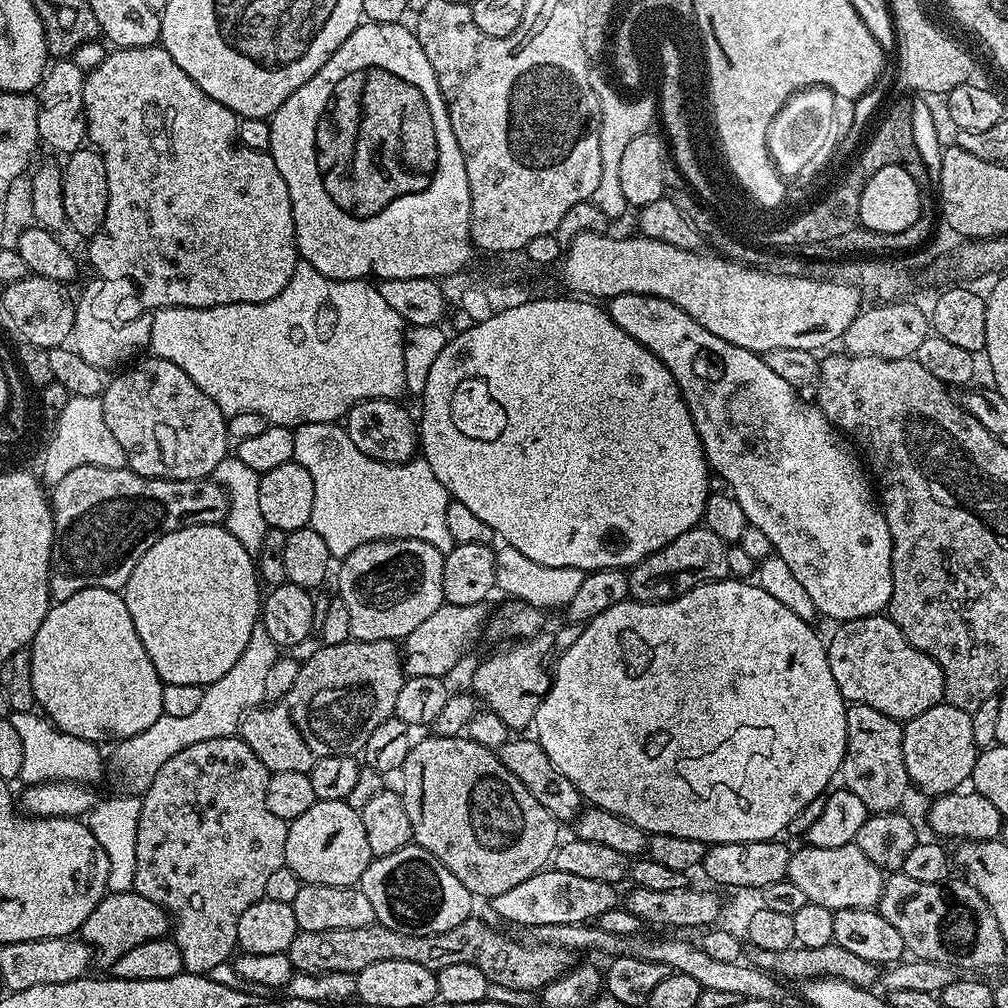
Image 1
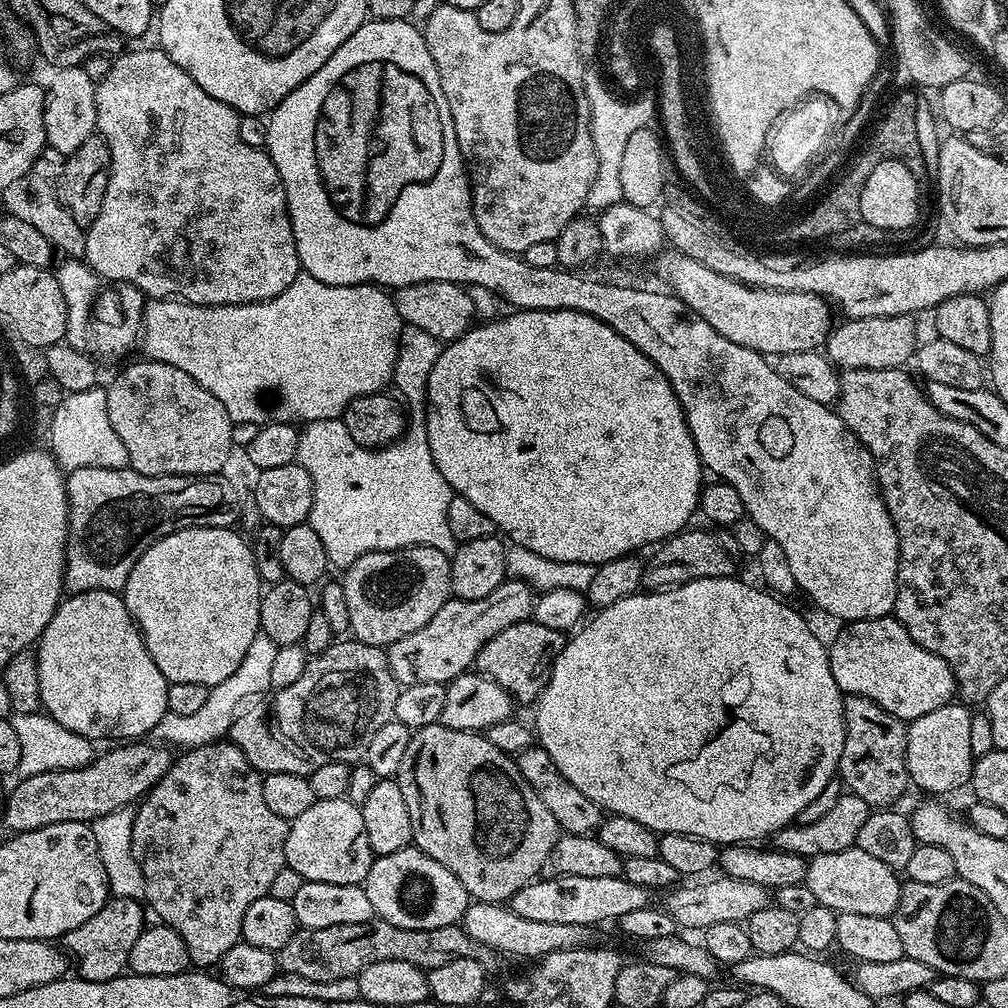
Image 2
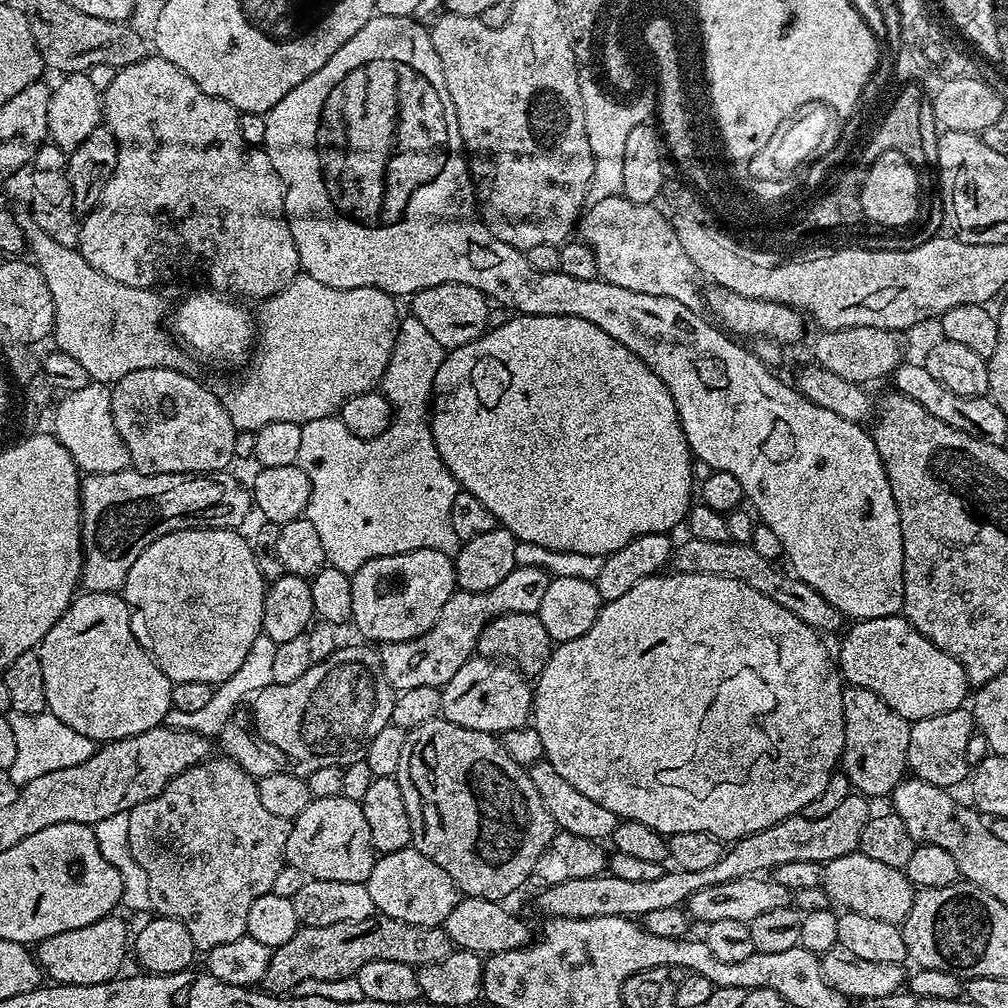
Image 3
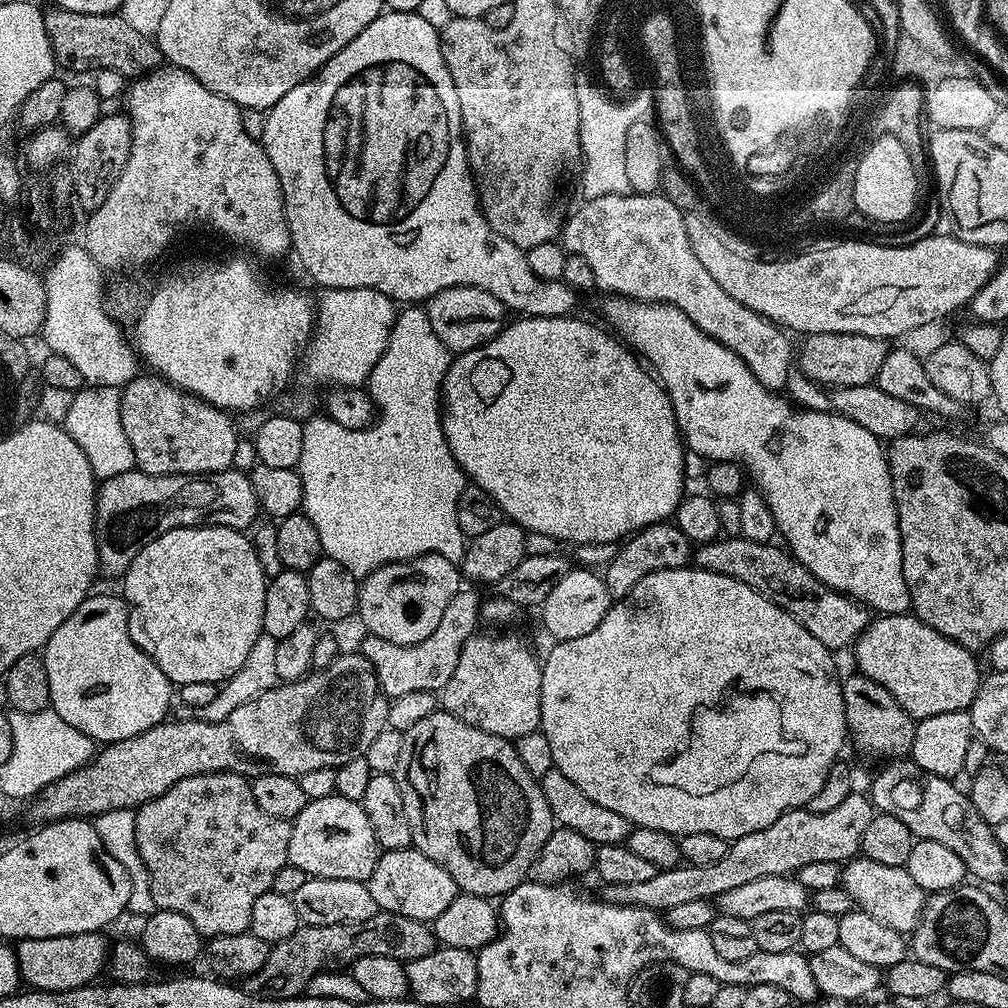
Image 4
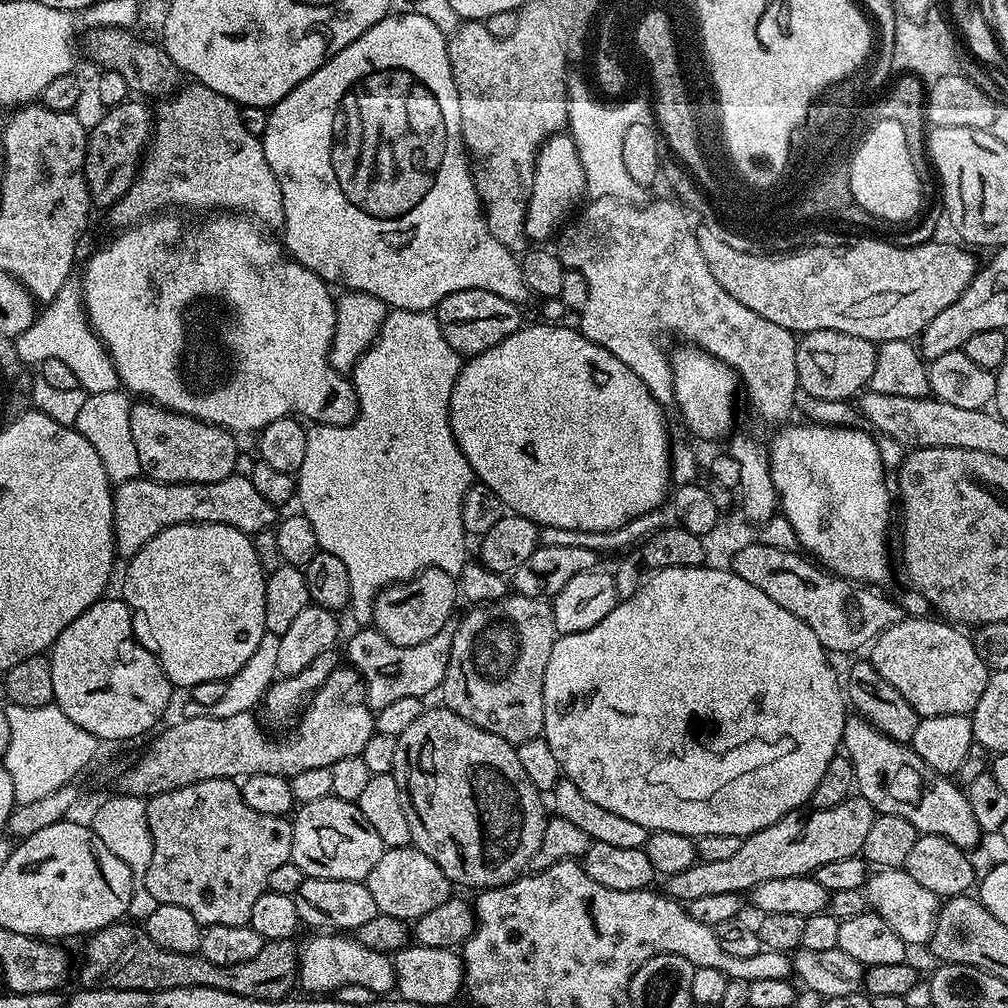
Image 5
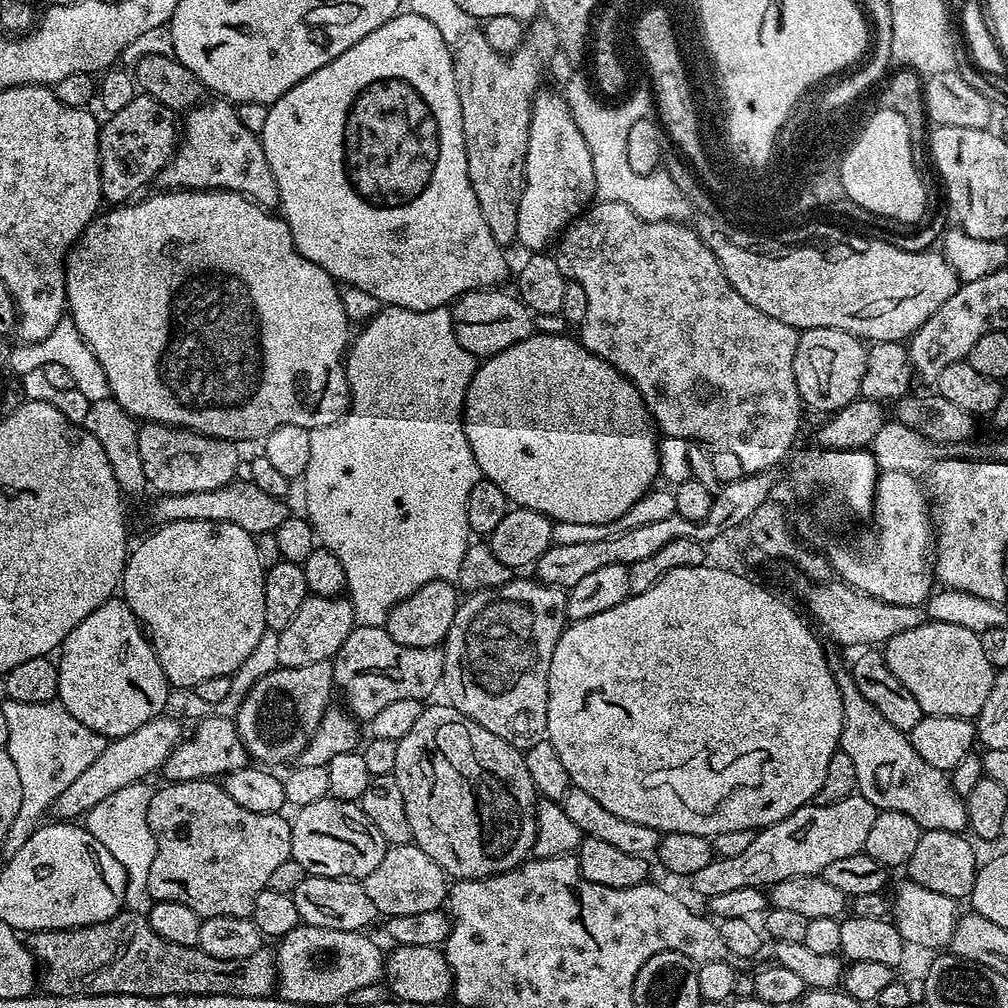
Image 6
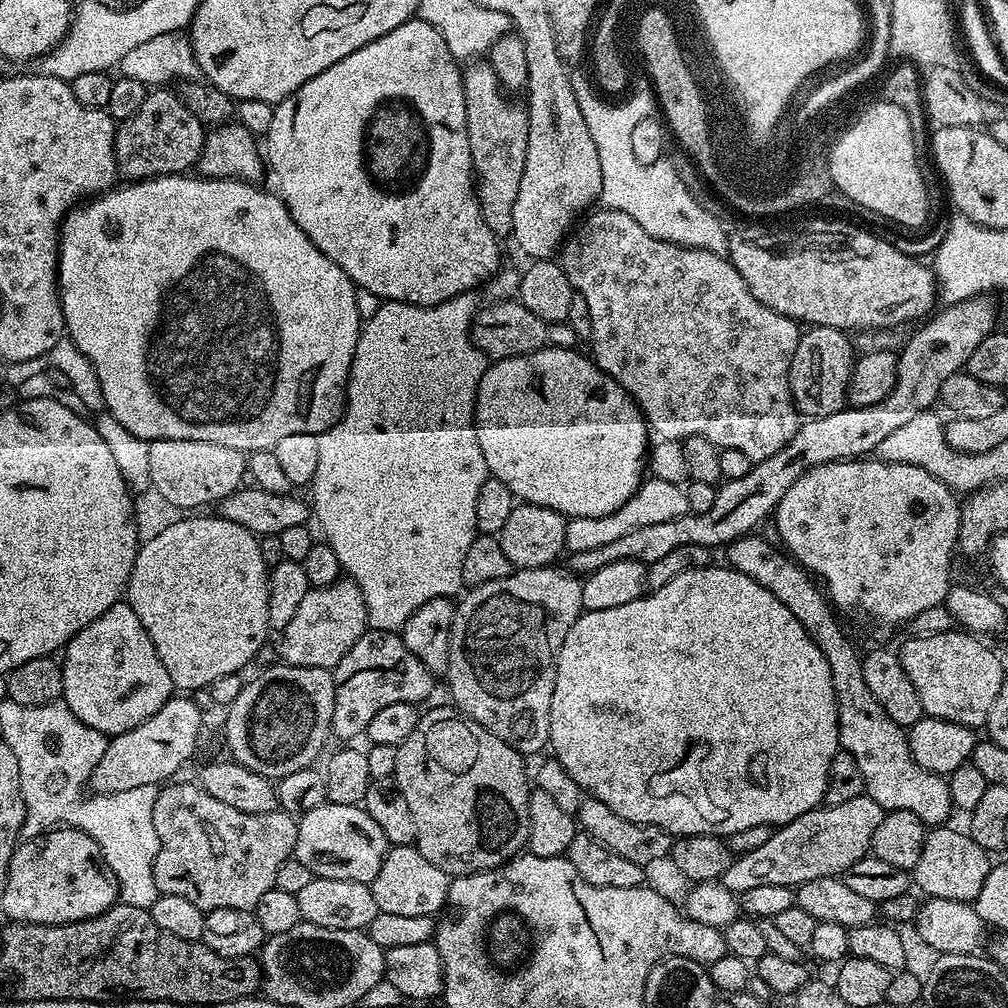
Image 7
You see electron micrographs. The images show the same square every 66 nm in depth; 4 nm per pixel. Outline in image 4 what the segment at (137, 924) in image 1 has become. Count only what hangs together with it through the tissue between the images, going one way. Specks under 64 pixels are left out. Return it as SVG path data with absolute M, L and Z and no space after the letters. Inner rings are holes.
M98 931L19 941L14 951L20 967L21 981L29 989L38 992L69 992L75 988L89 987L101 979L100 972L102 976L108 963L110 940L104 935L103 931Z

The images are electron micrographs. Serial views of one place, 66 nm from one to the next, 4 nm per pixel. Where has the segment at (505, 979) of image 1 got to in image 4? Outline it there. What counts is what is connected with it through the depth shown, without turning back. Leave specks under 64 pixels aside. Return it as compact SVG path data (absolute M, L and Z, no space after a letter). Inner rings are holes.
M376 911L366 922L314 926L304 924L290 938L271 945L262 970L250 974L242 982L244 991L262 1000L295 1000L305 991L313 975L325 971L335 960L351 962L358 958L394 958L407 962L423 958L438 946L436 936L425 921L406 918L402 914Z

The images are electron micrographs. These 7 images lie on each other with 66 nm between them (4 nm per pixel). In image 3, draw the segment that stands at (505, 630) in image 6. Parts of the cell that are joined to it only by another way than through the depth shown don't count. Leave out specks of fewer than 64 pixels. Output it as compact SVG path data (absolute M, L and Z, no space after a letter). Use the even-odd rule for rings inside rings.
M479 654L473 655L442 689L440 711L443 719L458 726L466 726L470 730L493 734L523 728L529 723L534 695L533 685L527 682L525 674L511 663L488 659Z

